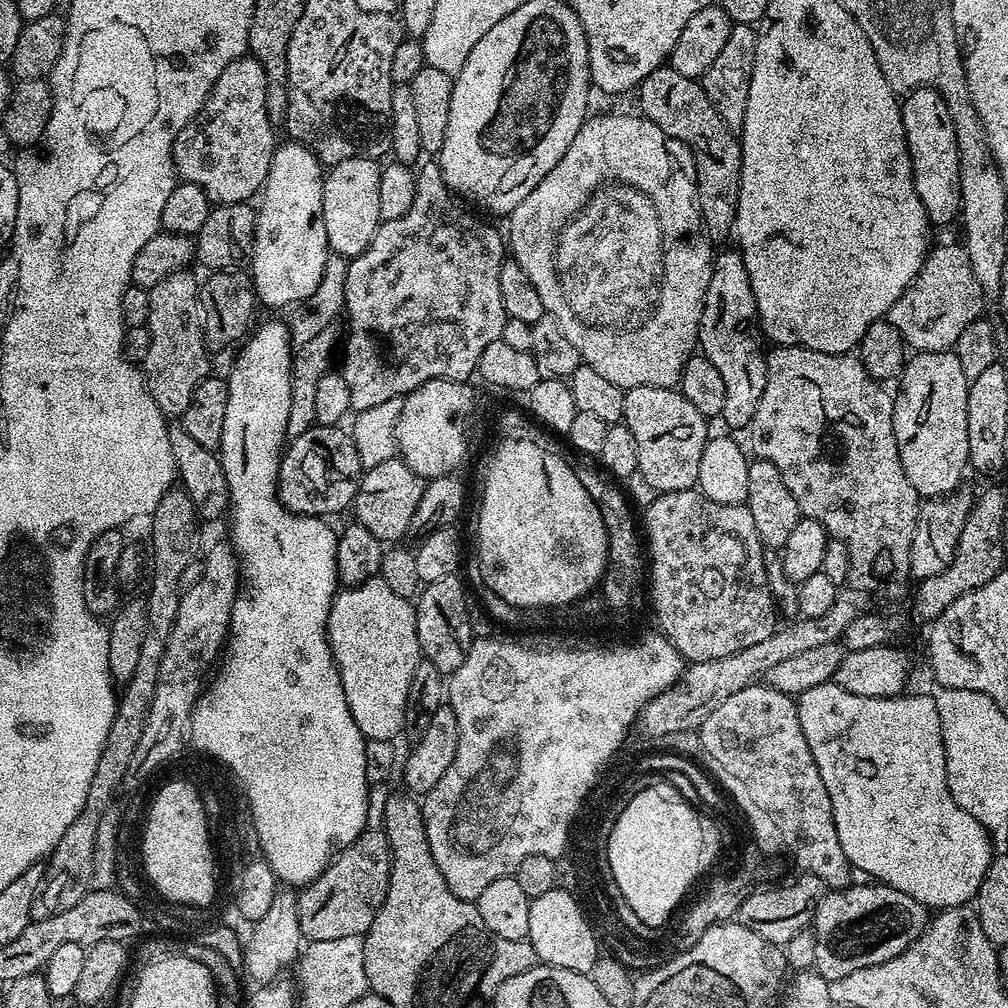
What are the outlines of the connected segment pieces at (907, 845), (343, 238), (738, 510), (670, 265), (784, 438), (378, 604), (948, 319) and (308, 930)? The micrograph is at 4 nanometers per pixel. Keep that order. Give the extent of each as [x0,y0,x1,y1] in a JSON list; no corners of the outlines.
[[796,682,994,910],[322,156,382,258],[642,487,778,662],[506,115,714,389],[750,346,922,592],[328,578,422,741],[887,243,980,352],[297,829,391,941]]

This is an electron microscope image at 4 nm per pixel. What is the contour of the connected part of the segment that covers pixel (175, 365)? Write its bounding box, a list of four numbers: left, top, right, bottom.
[142,270,210,418]

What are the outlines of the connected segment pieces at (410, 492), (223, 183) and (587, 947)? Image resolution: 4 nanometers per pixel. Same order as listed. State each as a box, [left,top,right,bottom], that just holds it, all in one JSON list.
[[355,458,425,542],[172,54,278,205],[527,887,598,973]]

